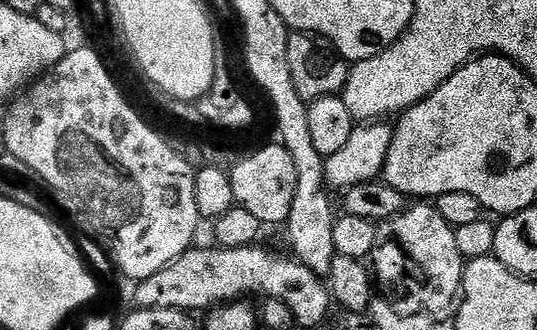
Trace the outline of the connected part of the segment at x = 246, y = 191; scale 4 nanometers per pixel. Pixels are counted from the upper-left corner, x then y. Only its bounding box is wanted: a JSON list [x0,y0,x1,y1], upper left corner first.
[229,143,296,226]

